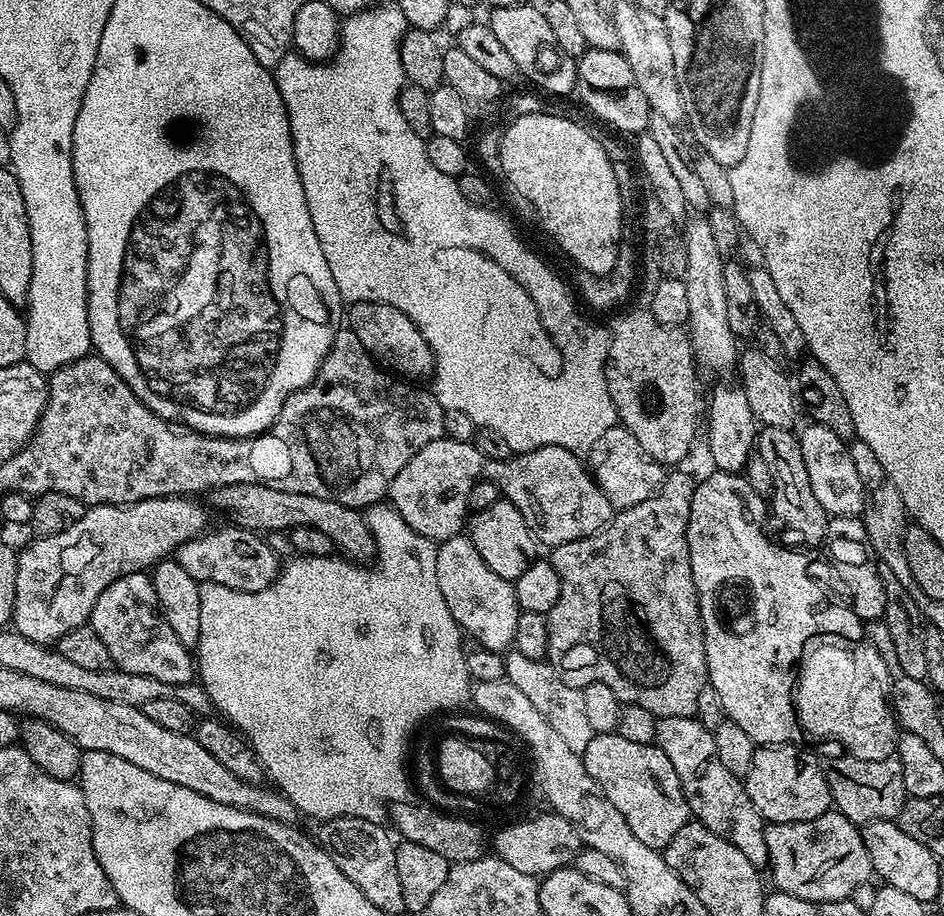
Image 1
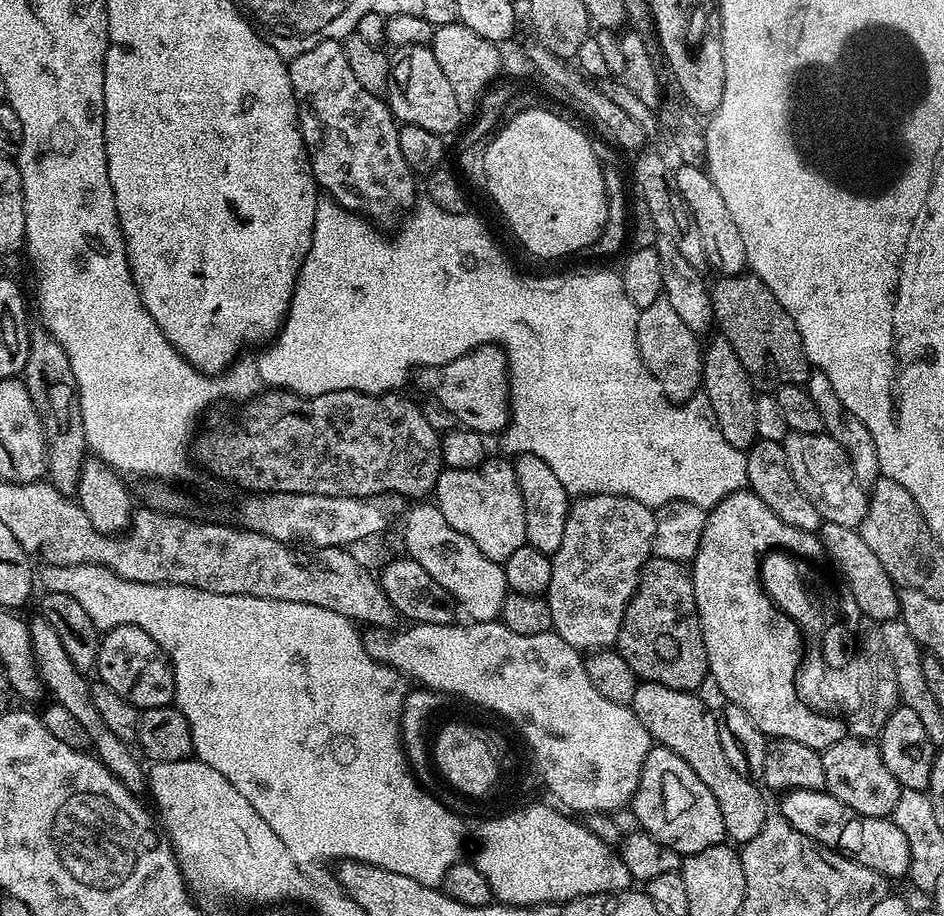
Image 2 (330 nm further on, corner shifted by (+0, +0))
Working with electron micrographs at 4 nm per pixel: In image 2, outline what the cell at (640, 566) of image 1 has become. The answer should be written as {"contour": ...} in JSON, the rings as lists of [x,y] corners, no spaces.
{"contour":[[[653,555],[644,563],[644,569],[640,572],[640,585],[626,606],[624,621],[614,648],[622,658],[626,658],[630,670],[634,670],[641,681],[649,680],[683,692],[691,692],[700,685],[702,678],[709,676],[708,655],[700,629],[700,615],[696,609],[692,574],[681,561]]]}

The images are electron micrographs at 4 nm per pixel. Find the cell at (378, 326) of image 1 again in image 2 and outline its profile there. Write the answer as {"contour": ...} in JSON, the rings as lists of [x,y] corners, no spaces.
{"contour":[[[481,344],[473,352],[467,352],[453,360],[443,361],[435,366],[423,369],[424,384],[429,388],[431,395],[446,406],[450,414],[465,428],[472,428],[475,432],[489,434],[488,432],[503,433],[510,420],[510,405],[508,403],[508,360],[504,356],[504,349],[498,344]]]}

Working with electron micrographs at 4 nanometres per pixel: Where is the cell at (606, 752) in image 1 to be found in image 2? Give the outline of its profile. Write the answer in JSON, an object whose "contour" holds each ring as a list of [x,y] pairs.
{"contour":[[[654,746],[646,754],[646,762],[642,762],[638,778],[638,790],[632,796],[630,809],[637,816],[643,831],[658,838],[662,846],[670,846],[670,850],[677,852],[681,858],[698,854],[698,850],[706,850],[715,844],[725,843],[722,810],[718,810],[714,794],[710,794],[706,782],[702,782],[702,778],[698,778],[698,774],[694,774],[694,770],[690,770],[690,766],[686,766],[686,762],[669,748]]]}

